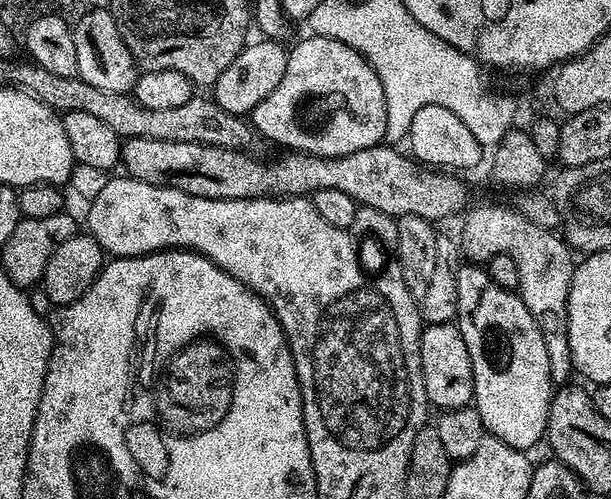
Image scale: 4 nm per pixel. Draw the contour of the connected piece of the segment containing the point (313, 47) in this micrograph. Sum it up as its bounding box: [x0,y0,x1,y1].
[250,34,386,159]

